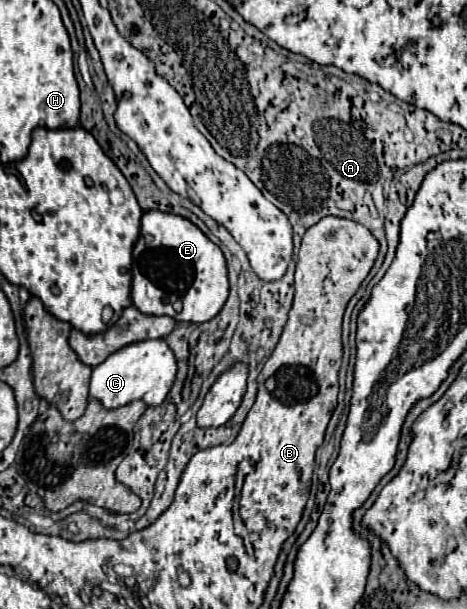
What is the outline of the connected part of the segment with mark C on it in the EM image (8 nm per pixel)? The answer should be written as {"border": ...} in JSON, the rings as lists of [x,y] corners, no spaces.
{"border":[[[164,339],[140,341],[122,347],[110,355],[102,365],[92,369],[90,397],[100,401],[106,409],[118,409],[132,401],[142,399],[150,407],[158,407],[166,401],[176,379],[176,357]]]}

